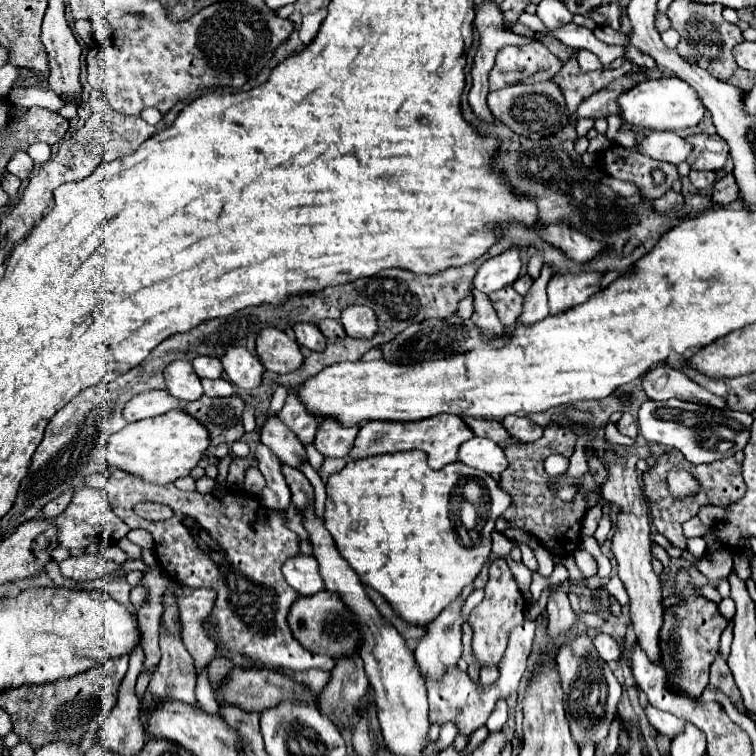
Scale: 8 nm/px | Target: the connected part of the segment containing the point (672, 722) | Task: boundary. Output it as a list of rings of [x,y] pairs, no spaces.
[[[647,707],[645,715],[649,723],[663,735],[669,735],[669,739],[675,739],[685,729],[685,719],[677,719],[677,715],[669,715],[667,711],[657,711],[655,707]]]

